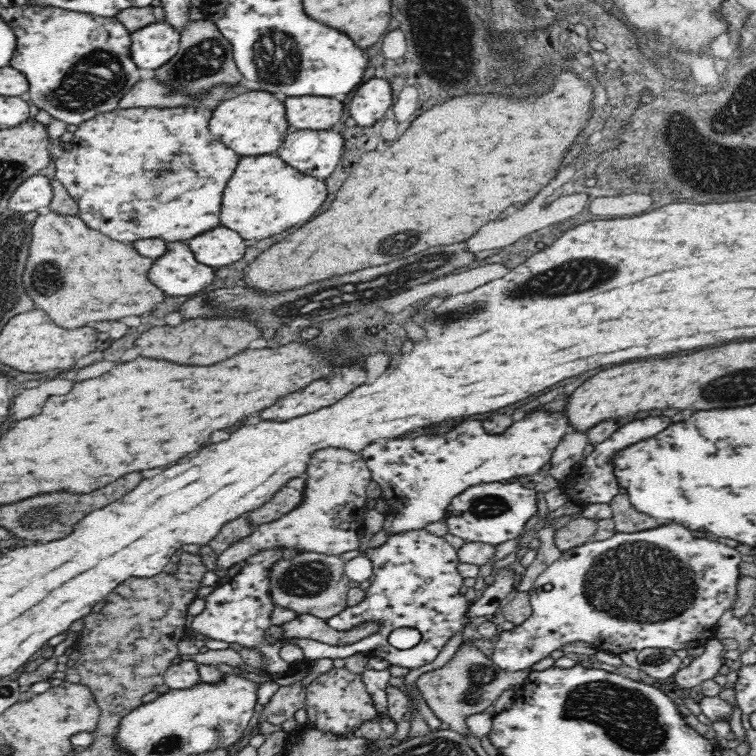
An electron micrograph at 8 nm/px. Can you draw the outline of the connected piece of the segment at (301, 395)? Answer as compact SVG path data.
M358 364L348 368L338 368L336 376L314 380L304 390L284 396L274 406L260 412L258 418L270 420L270 422L286 422L290 418L314 412L342 400L348 392L364 384L364 380L366 380L366 374Z

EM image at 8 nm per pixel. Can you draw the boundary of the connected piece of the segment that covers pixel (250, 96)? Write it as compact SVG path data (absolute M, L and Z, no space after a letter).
M249 90L224 100L217 106L216 110L212 111L209 129L222 144L238 153L240 157L276 154L288 130L285 106L282 102L272 99L267 92Z

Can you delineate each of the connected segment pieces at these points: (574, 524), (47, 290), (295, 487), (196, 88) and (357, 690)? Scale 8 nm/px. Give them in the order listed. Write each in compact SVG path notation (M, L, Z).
M585 517L572 519L567 525L556 529L554 544L561 552L570 550L591 540L597 528L598 523L594 519Z
M41 211L31 235L22 282L26 294L60 328L72 330L90 322L140 316L164 298L164 294L148 280L148 270L154 260L140 256L128 244L118 244L108 236L90 230L77 215Z
M304 476L292 479L278 490L274 498L269 498L261 507L244 514L244 517L254 528L278 520L278 517L284 516L300 504L304 487Z
M210 19L192 21L186 30L181 32L179 51L170 62L155 70L156 77L172 83L180 91L188 91L190 95L202 94L209 86L218 83L238 83L243 76L235 65L230 41L222 35L218 25Z
M333 667L311 681L306 687L304 709L307 723L311 728L335 738L353 734L364 722L370 722L378 717L378 709L364 685L362 675L350 672L344 667Z

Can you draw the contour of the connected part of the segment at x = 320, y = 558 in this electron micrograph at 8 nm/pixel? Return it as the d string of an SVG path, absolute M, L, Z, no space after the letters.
M304 552L275 560L269 567L269 596L275 605L296 613L310 613L331 619L349 606L349 578L343 571L345 560L339 555Z

